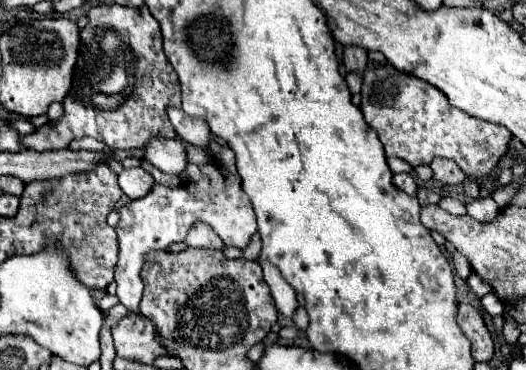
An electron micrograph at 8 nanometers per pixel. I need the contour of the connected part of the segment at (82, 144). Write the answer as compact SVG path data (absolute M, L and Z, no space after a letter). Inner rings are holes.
M79 139L79 141L71 141L69 149L93 149L93 151L111 151L109 147L105 147L105 143L99 143L95 139Z

